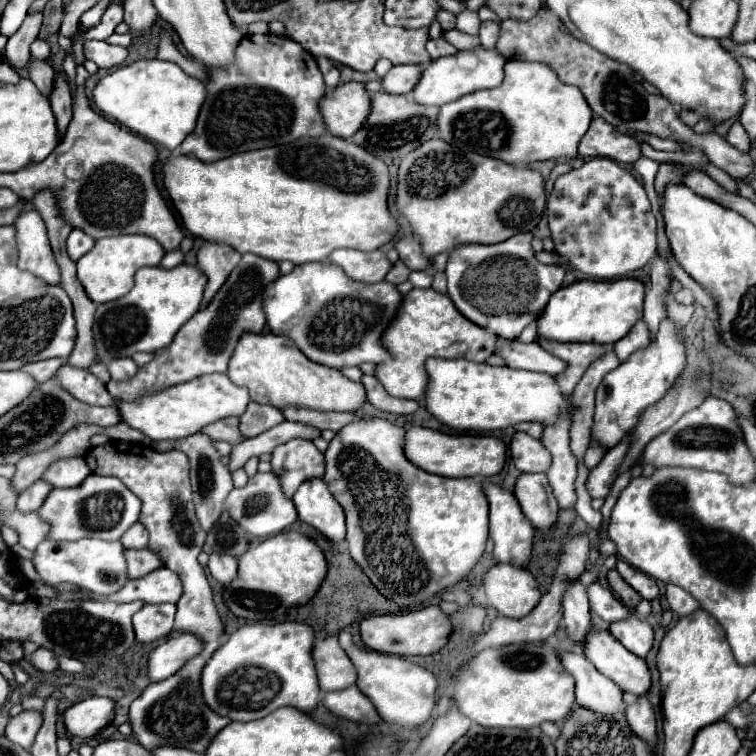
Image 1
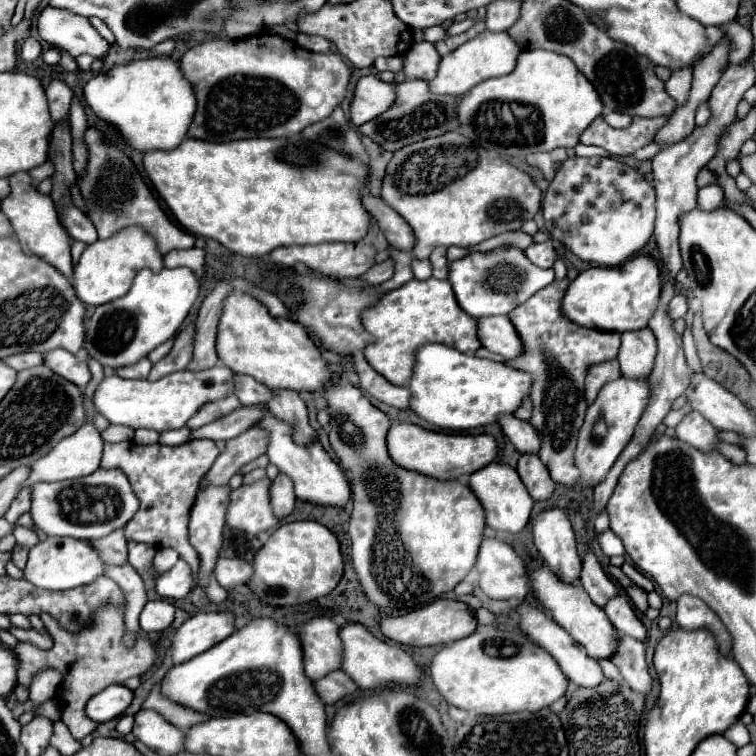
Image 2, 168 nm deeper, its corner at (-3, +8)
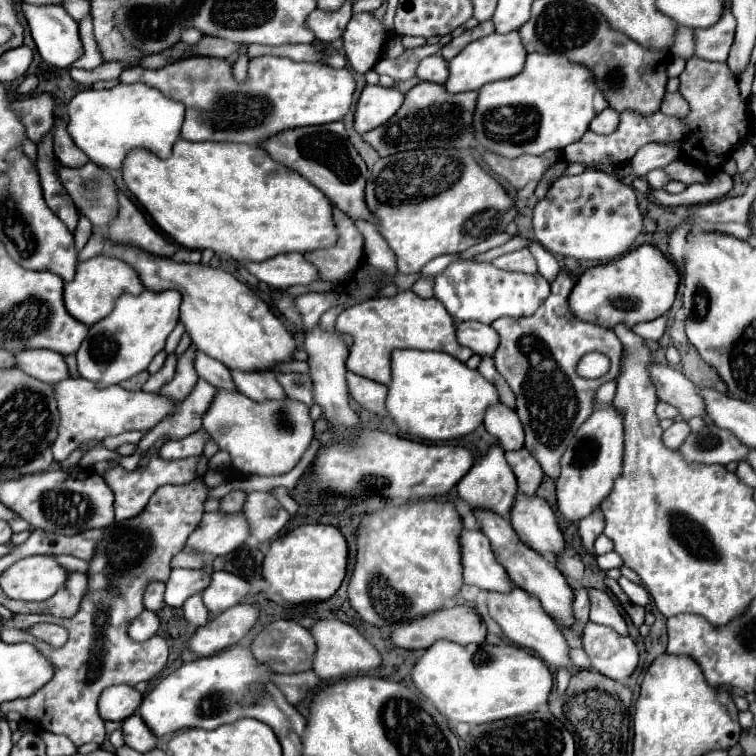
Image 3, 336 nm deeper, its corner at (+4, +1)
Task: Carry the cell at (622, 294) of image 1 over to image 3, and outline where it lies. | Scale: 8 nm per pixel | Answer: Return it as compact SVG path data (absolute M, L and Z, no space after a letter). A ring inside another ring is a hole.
M642 244L614 262L588 268L570 294L570 310L584 322L602 324L606 328L622 322L632 328L638 322L664 316L676 300L678 284L680 274L676 264L668 260L656 246Z

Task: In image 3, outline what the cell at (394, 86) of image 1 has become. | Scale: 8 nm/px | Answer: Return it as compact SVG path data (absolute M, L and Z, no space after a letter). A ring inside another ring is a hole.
M440 54L428 56L420 62L416 76L420 80L430 80L430 82L446 82L448 78L448 60L444 60Z

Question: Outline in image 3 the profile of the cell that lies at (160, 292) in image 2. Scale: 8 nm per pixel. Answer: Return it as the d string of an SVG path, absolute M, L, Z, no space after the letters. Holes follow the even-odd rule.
M144 290L140 296L118 296L114 310L96 326L90 326L86 340L76 352L80 376L94 382L98 388L106 388L146 370L152 358L164 350L168 334L178 324L180 300L182 298L176 290L164 290L158 294Z

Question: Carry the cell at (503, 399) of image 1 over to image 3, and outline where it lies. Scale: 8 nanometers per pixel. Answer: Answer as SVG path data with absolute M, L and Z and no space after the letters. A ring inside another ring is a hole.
M394 350L392 380L388 384L386 410L396 426L416 438L444 442L474 432L486 408L498 402L498 392L478 370L470 370L446 352L432 350Z

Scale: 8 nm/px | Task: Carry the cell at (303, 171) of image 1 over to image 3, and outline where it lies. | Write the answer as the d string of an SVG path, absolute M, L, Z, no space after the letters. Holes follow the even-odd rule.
M180 138L174 144L170 158L158 158L150 150L136 148L124 158L122 178L158 228L190 250L210 248L216 254L226 254L234 260L264 260L282 252L310 252L326 248L338 240L330 200L300 174L294 174L292 170L286 170L286 166L266 158L266 152L258 150L258 146L190 142Z

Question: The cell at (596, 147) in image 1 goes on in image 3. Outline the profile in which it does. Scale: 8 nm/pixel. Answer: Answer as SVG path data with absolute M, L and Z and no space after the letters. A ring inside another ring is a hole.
M692 56L686 64L686 70L680 74L680 88L678 92L686 98L686 102L690 104L690 112L684 118L670 118L662 112L654 112L650 116L642 116L634 110L624 110L620 114L620 126L608 134L608 136L600 136L594 132L586 132L578 142L570 144L564 148L564 160L566 162L582 162L582 164L626 164L630 162L630 158L644 146L650 142L662 142L662 144L674 144L678 146L678 150L692 158L693 162L698 162L700 166L708 168L708 170L720 170L728 152L738 144L744 142L750 134L752 134L752 118L748 114L748 102L740 96L740 88L738 88L738 80L734 78L734 74L730 72L728 64L722 62L708 62L702 58Z

